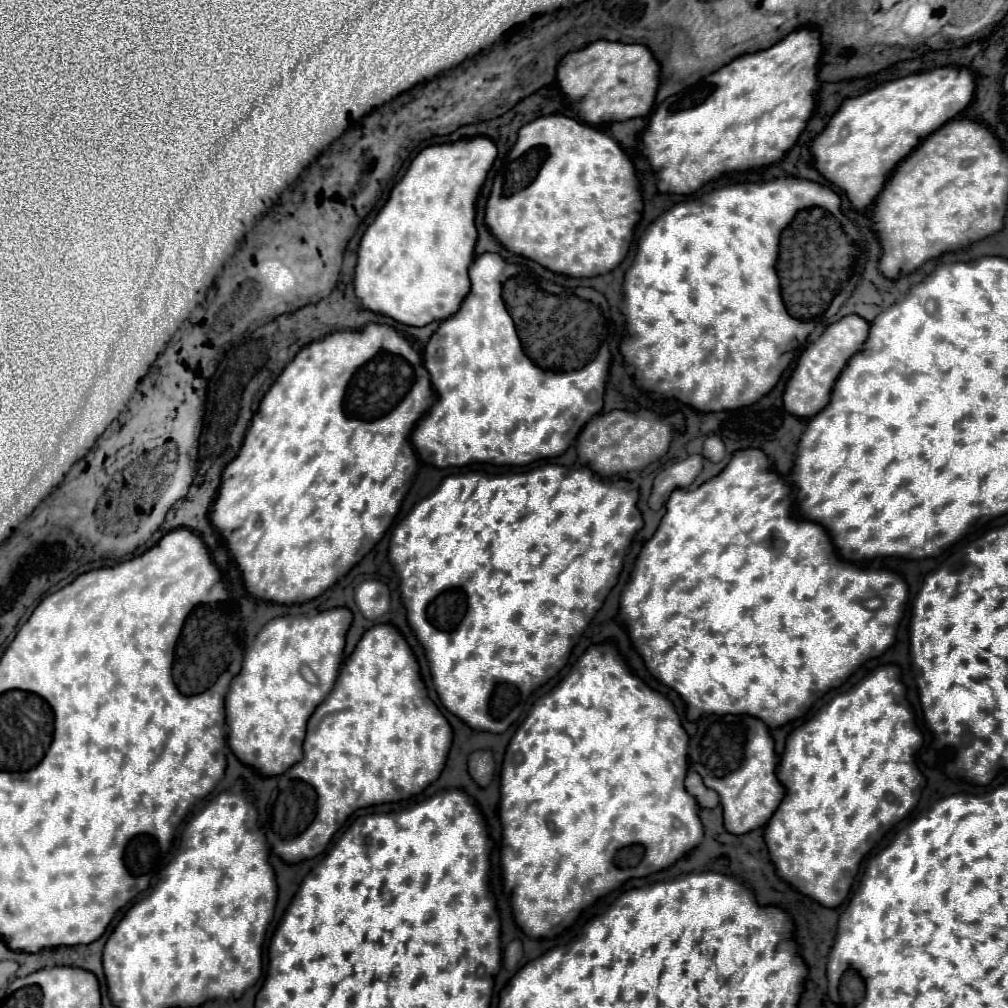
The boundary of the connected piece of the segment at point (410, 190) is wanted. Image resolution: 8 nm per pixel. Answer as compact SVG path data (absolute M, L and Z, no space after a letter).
M486 137L462 139L450 145L432 145L414 157L406 175L392 187L386 205L360 239L354 293L360 299L362 309L414 327L450 319L460 309L470 291L468 267L474 259L478 237L474 225L474 201L494 159L496 145Z

